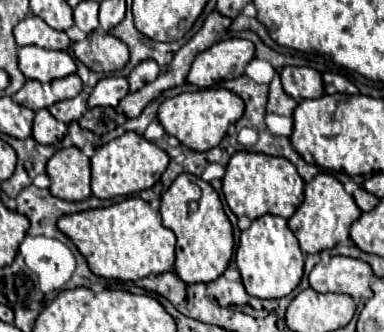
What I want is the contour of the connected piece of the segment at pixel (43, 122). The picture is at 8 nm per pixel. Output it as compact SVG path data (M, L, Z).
M38 110L38 112L36 112L34 128L32 128L32 138L34 138L38 144L60 146L64 134L66 134L66 124L58 122L48 110Z

